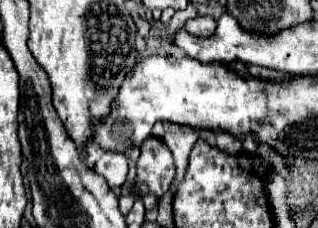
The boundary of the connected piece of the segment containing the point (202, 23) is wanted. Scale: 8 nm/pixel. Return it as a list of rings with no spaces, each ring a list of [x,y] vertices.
[[[195,17],[185,23],[185,29],[197,37],[211,37],[215,29],[215,19],[213,17]]]

